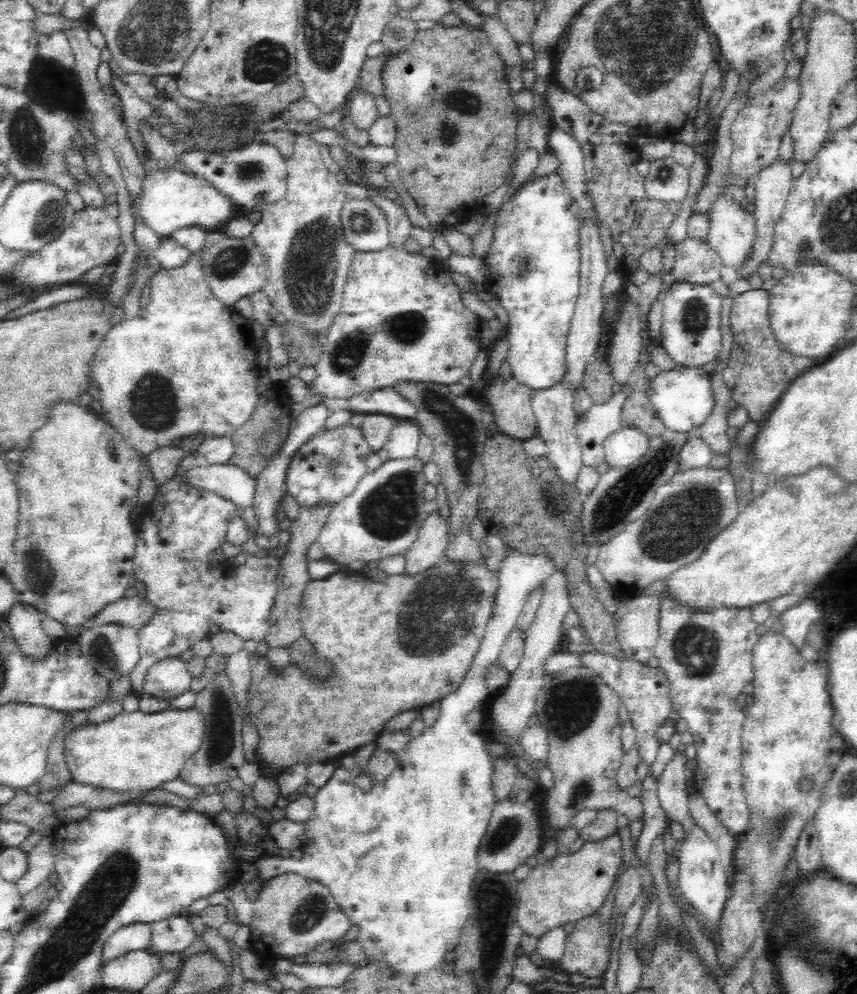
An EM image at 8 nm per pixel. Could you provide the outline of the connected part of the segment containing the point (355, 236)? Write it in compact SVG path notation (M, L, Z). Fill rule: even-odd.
M350 198L342 206L341 223L345 241L357 251L374 251L388 246L390 236L385 215L362 198Z

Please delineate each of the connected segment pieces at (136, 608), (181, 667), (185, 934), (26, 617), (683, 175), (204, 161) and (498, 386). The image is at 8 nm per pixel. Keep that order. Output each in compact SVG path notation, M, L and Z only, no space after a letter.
M138 595L122 596L116 602L108 604L96 618L88 622L86 629L99 623L116 623L140 629L160 612L162 609L147 595L145 598Z
M174 656L158 660L144 675L143 693L164 700L187 692L193 680L186 669L186 663Z
M178 914L151 923L150 948L160 953L180 953L197 937L191 922Z
M16 603L6 615L16 649L34 661L49 656L55 640L41 628L41 613L31 605Z
M671 156L650 161L645 195L662 202L680 201L688 188L688 169Z
M256 141L246 148L224 154L190 151L183 153L183 159L195 174L204 177L204 180L226 196L230 203L242 206L248 212L277 202L284 196L284 190L286 190L285 158L270 144Z
M508 376L506 382L501 377L496 381L487 379L484 389L485 401L493 406L495 431L516 439L536 434L536 421L530 407L532 389L518 385Z

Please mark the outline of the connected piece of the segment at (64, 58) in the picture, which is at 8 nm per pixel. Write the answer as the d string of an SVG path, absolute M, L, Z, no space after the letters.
M54 30L38 35L38 56L57 61L65 68L72 68L74 55L66 30Z

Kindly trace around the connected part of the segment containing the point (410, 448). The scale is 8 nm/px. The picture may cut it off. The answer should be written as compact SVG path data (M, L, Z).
M396 418L383 448L392 460L412 458L418 450L421 436L420 425L414 419Z

